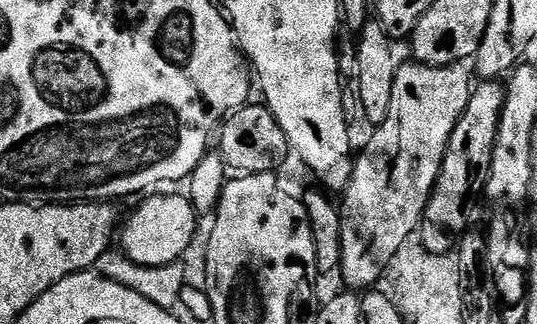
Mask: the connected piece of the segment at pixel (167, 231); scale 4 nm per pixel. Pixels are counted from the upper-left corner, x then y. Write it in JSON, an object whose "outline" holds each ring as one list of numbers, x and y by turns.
{"outline":[[162,192,143,197,143,202,131,212,130,219,127,222,125,219,120,226,121,253,141,266,167,266,185,259,186,249,194,242,194,229,200,222,189,197,158,193]]}

